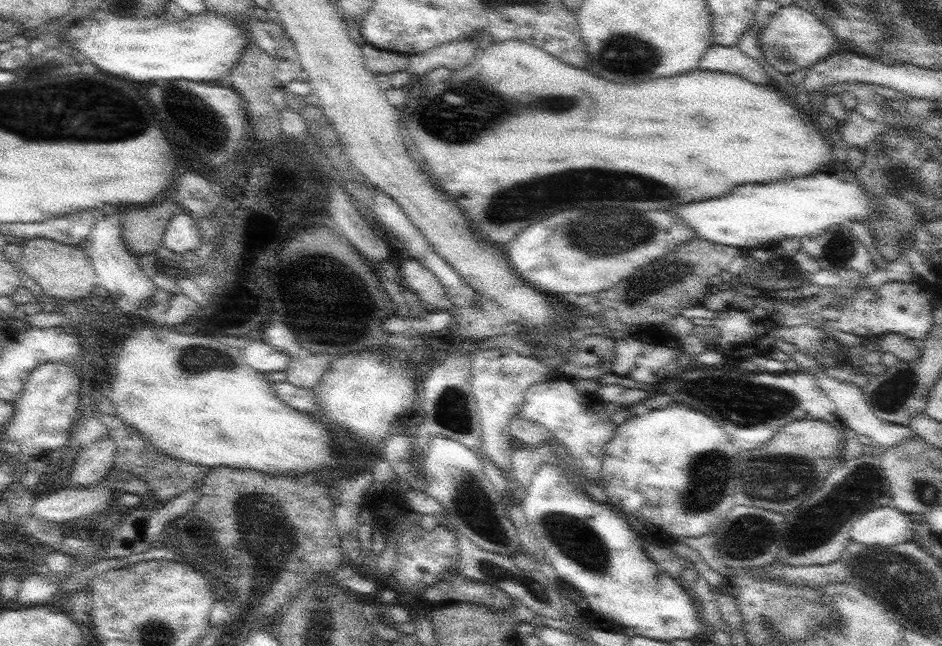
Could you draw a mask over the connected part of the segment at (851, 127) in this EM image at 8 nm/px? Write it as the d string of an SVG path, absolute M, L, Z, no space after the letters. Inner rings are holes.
M851 110L847 120L839 126L839 132L841 132L841 138L843 138L845 144L865 150L871 142L875 142L879 132L885 132L885 128L887 126L885 126L885 122L881 118L867 120L859 112Z

